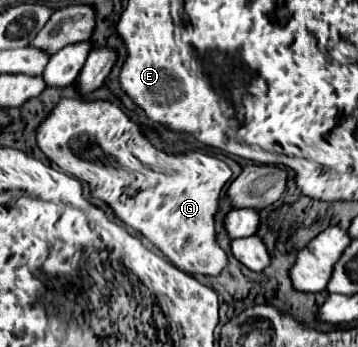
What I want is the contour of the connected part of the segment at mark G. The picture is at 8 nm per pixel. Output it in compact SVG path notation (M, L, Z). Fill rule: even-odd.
M80 96L64 98L56 104L56 108L38 128L38 146L52 164L64 170L64 174L84 180L96 198L104 200L124 224L142 232L152 244L156 244L164 256L182 272L192 276L218 276L226 268L228 258L214 236L214 214L218 210L220 192L230 180L232 172L216 156L202 152L168 156L142 136L138 124L134 124L122 112L118 102L110 104L102 100L84 100Z

